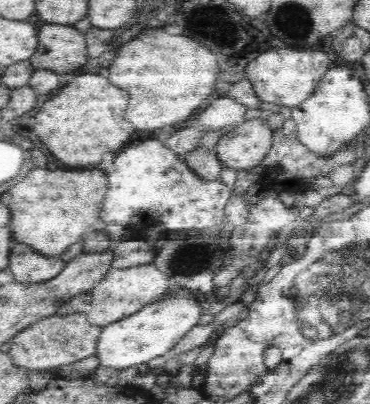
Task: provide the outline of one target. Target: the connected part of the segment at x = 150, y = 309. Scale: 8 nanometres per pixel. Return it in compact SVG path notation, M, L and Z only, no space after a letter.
M171 285L171 287L173 287L171 292L168 292L169 288L167 288L161 297L156 298L155 301L148 302L138 312L102 327L96 354L99 355L103 366L127 369L144 363L156 364L162 355L169 352L187 334L188 330L200 325L202 316L206 311L206 304L199 302L197 299L199 296L197 290L187 285Z

